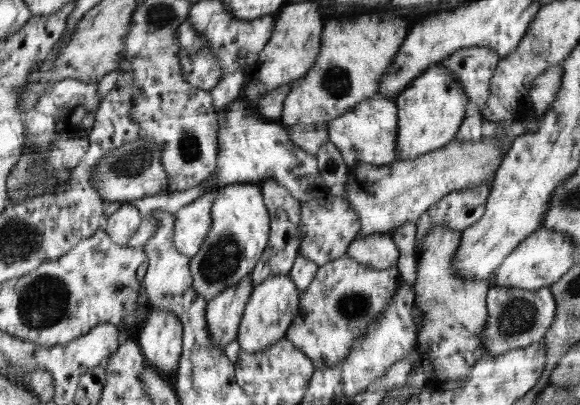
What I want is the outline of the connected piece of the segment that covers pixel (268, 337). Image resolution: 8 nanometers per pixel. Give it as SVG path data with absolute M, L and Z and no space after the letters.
M288 274L270 276L256 286L240 322L237 335L240 351L255 353L281 341L285 332L292 326L293 319L299 314L300 295L299 288Z

